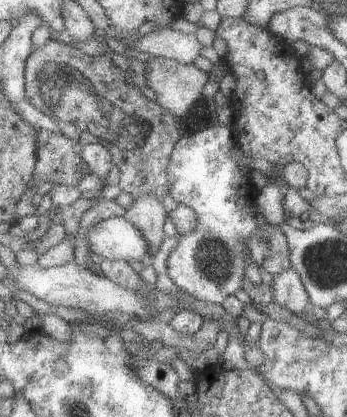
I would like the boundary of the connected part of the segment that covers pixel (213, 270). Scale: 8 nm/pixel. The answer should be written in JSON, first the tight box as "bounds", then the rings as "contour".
{"bounds":[168,125,272,305],"contour":[[[217,125],[212,126],[207,129],[204,129],[201,132],[196,134],[192,134],[192,136],[184,134],[181,140],[178,142],[176,149],[172,152],[172,157],[170,158],[170,166],[168,166],[168,176],[169,182],[171,183],[172,192],[171,196],[173,199],[179,204],[186,204],[189,208],[192,208],[198,214],[198,228],[194,230],[194,232],[188,232],[188,234],[180,235],[180,243],[170,257],[168,258],[168,272],[169,277],[174,282],[174,284],[178,287],[178,289],[185,291],[188,295],[191,295],[194,299],[198,301],[204,301],[212,304],[221,305],[224,300],[226,300],[227,296],[232,296],[236,292],[236,290],[242,290],[242,281],[246,280],[246,270],[244,265],[247,264],[248,257],[251,259],[252,263],[256,263],[254,260],[254,256],[252,256],[252,250],[250,250],[250,246],[248,246],[248,238],[254,234],[254,230],[258,230],[260,226],[264,226],[264,224],[272,224],[264,214],[262,214],[262,210],[260,210],[259,203],[257,202],[257,198],[259,197],[259,191],[252,182],[250,182],[249,174],[242,175],[242,168],[237,164],[237,162],[231,157],[232,143],[233,143],[233,128],[232,126],[223,126]]]}

